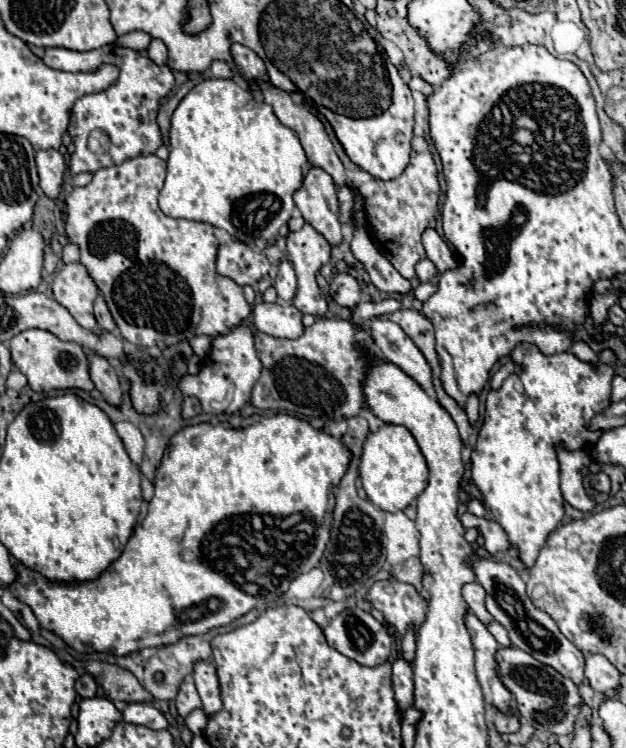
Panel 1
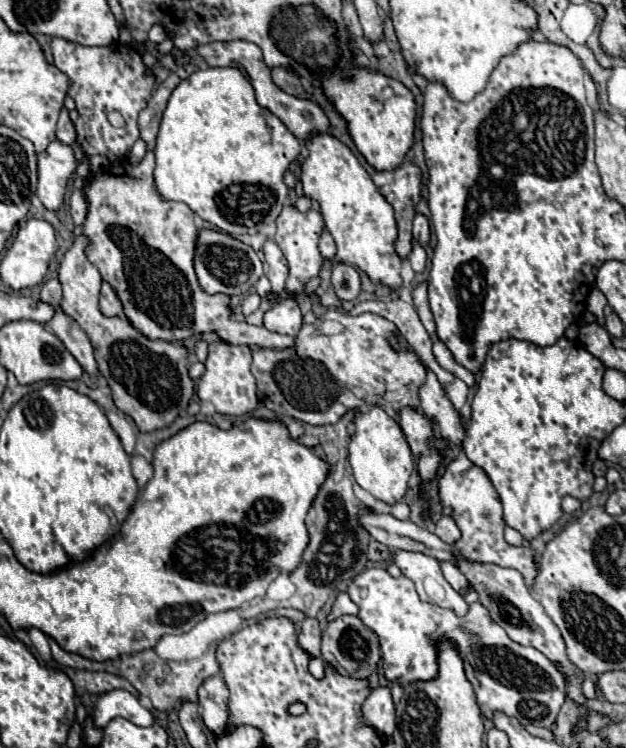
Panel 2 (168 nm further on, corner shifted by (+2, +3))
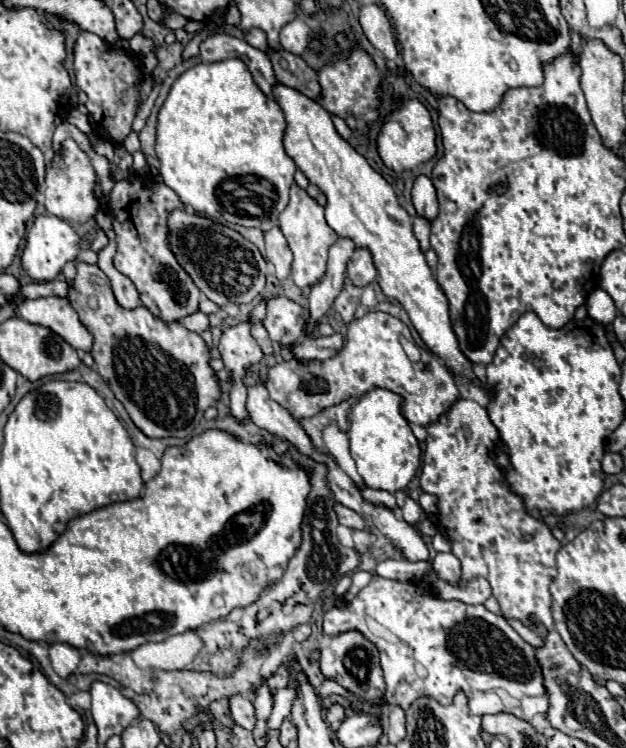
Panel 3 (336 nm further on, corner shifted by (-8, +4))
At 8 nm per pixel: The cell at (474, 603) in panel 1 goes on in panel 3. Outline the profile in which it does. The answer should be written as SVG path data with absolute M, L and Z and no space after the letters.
M438 553L432 559L432 567L440 579L458 587L460 585L460 561L454 553Z

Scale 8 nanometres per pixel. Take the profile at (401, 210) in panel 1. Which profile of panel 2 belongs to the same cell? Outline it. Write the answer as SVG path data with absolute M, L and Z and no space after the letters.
M402 164L394 170L394 182L380 188L382 196L392 204L396 212L398 224L398 240L396 252L406 258L412 246L412 220L414 220L414 206L420 200L420 168L414 164Z

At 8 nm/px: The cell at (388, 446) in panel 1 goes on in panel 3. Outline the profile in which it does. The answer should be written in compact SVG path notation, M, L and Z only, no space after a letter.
M372 389L360 397L360 401L352 407L352 423L350 423L350 453L356 461L358 473L370 489L382 489L388 493L396 493L406 489L406 485L416 475L416 467L420 463L420 445L412 435L408 421L400 413L400 395L388 389Z

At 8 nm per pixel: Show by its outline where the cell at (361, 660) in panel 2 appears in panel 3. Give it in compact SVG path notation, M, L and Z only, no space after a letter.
M348 631L332 637L332 641L320 649L320 669L324 677L336 679L342 687L346 687L354 695L378 705L384 701L384 677L380 667L380 653L376 645L372 645L372 641L368 641L362 633Z

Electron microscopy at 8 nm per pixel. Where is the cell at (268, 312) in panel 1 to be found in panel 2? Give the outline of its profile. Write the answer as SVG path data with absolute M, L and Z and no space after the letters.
M282 300L264 314L264 328L278 334L296 336L302 328L302 314L294 300Z

